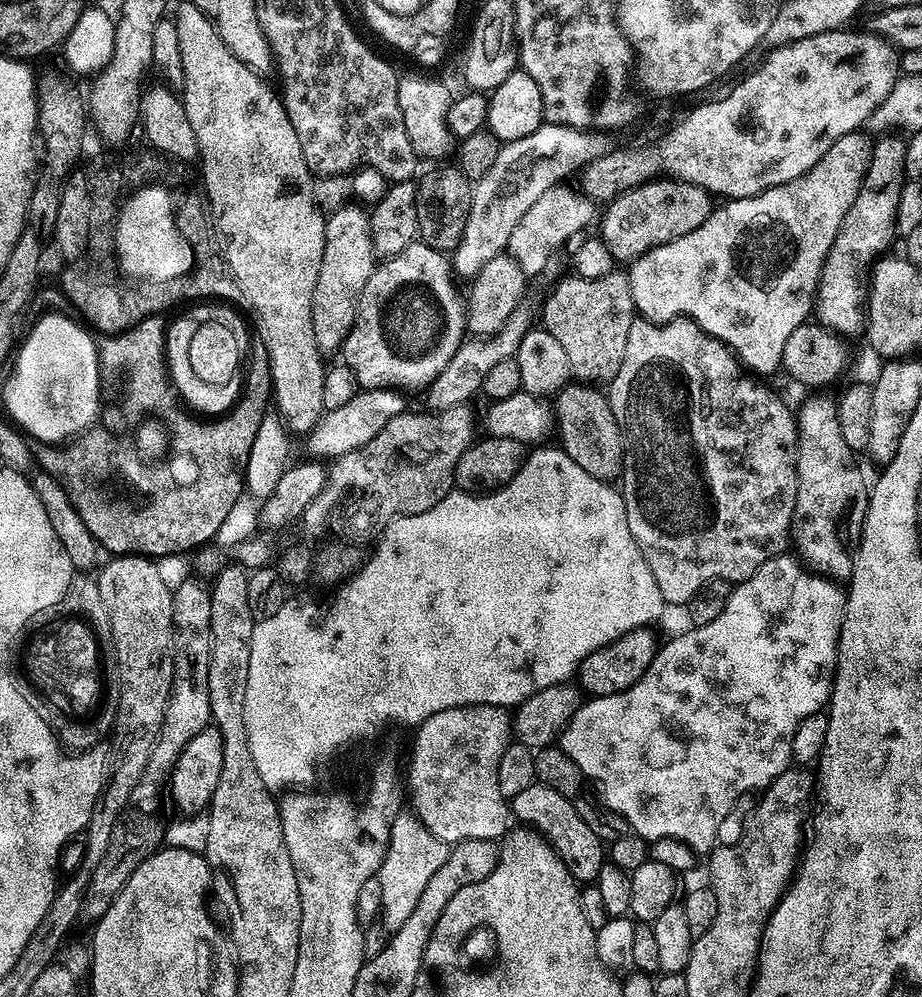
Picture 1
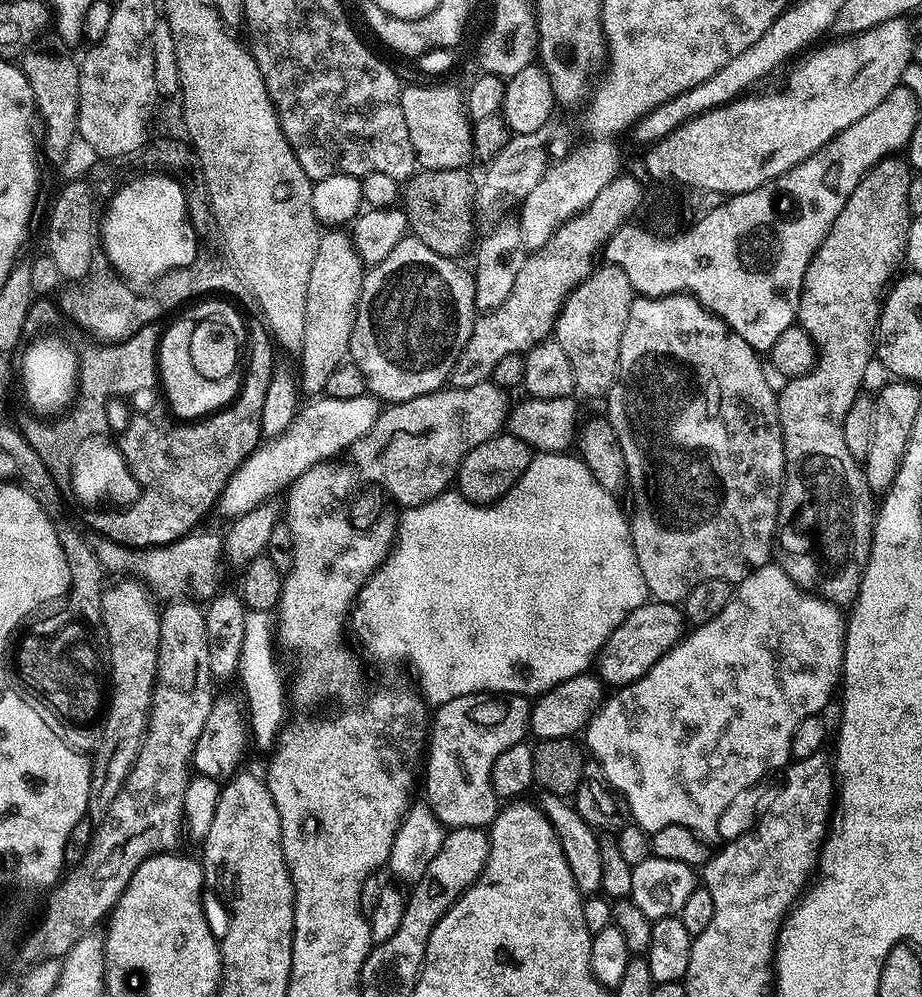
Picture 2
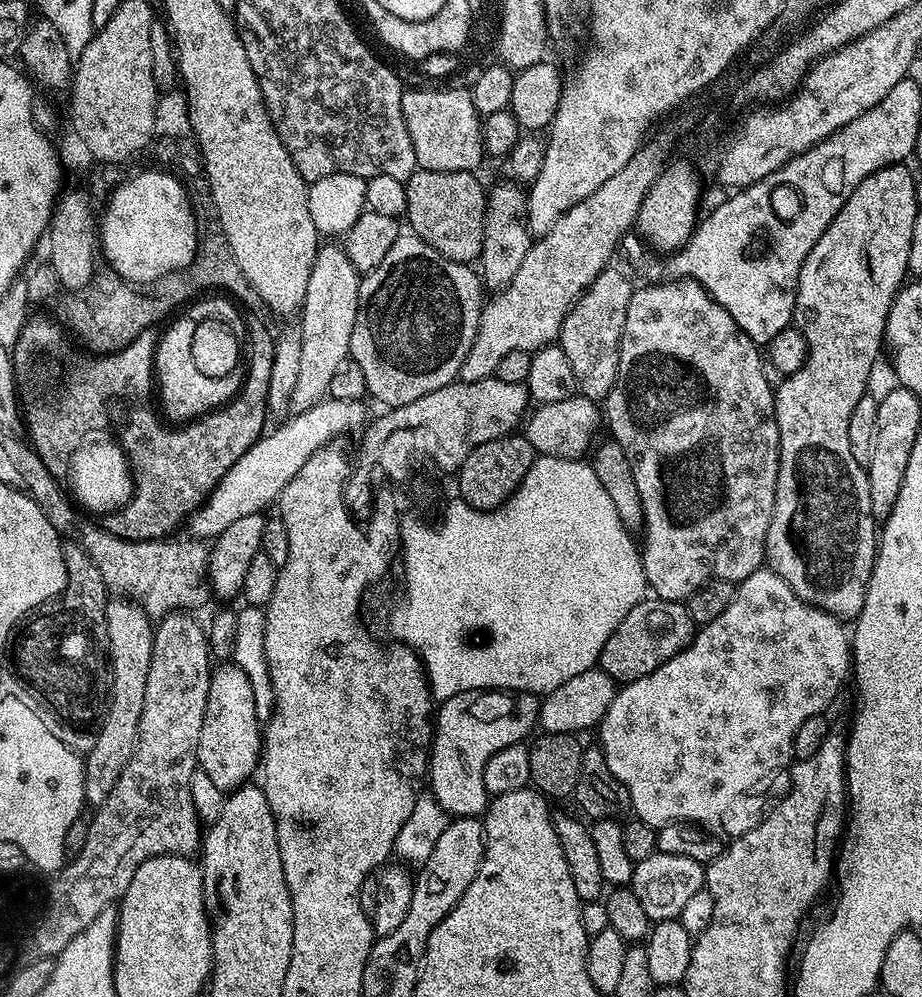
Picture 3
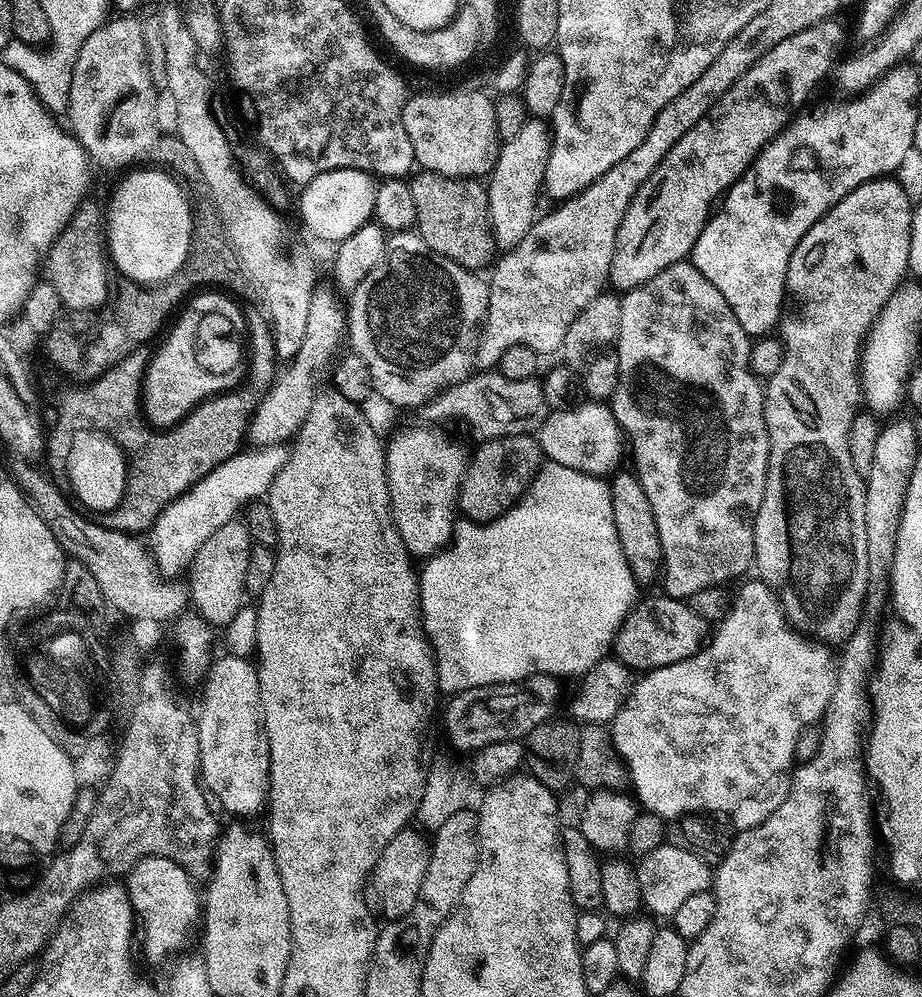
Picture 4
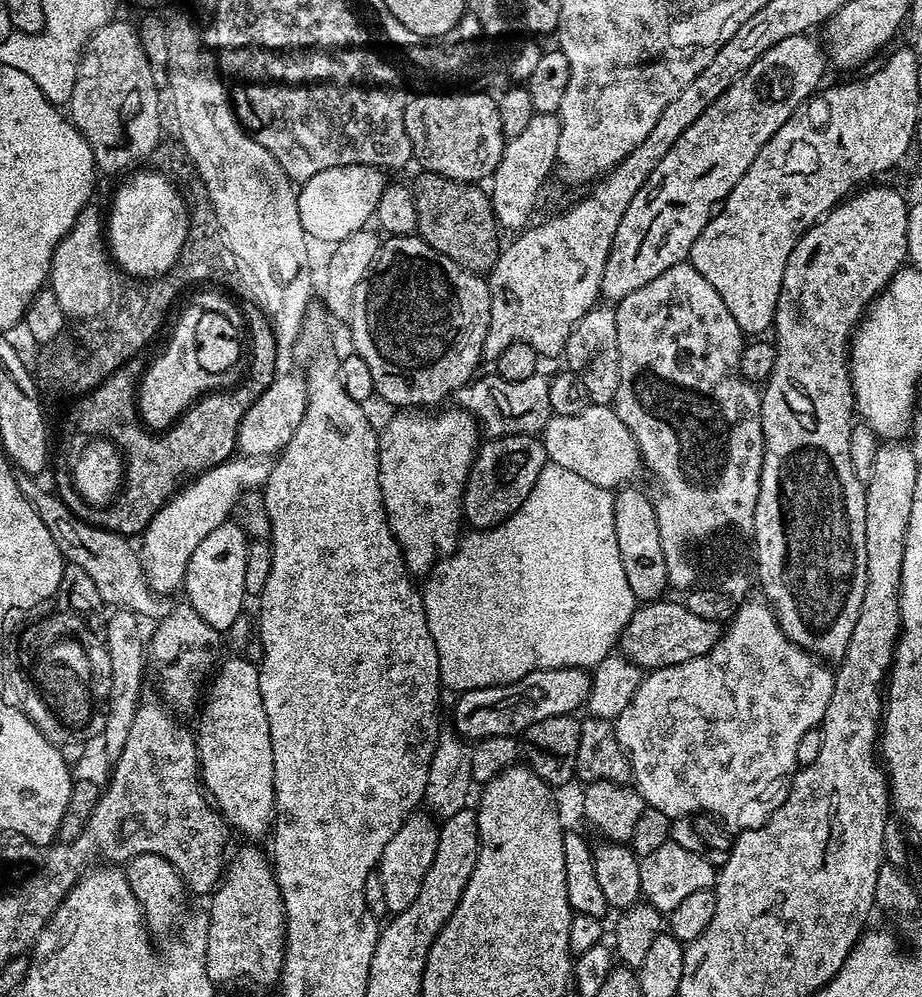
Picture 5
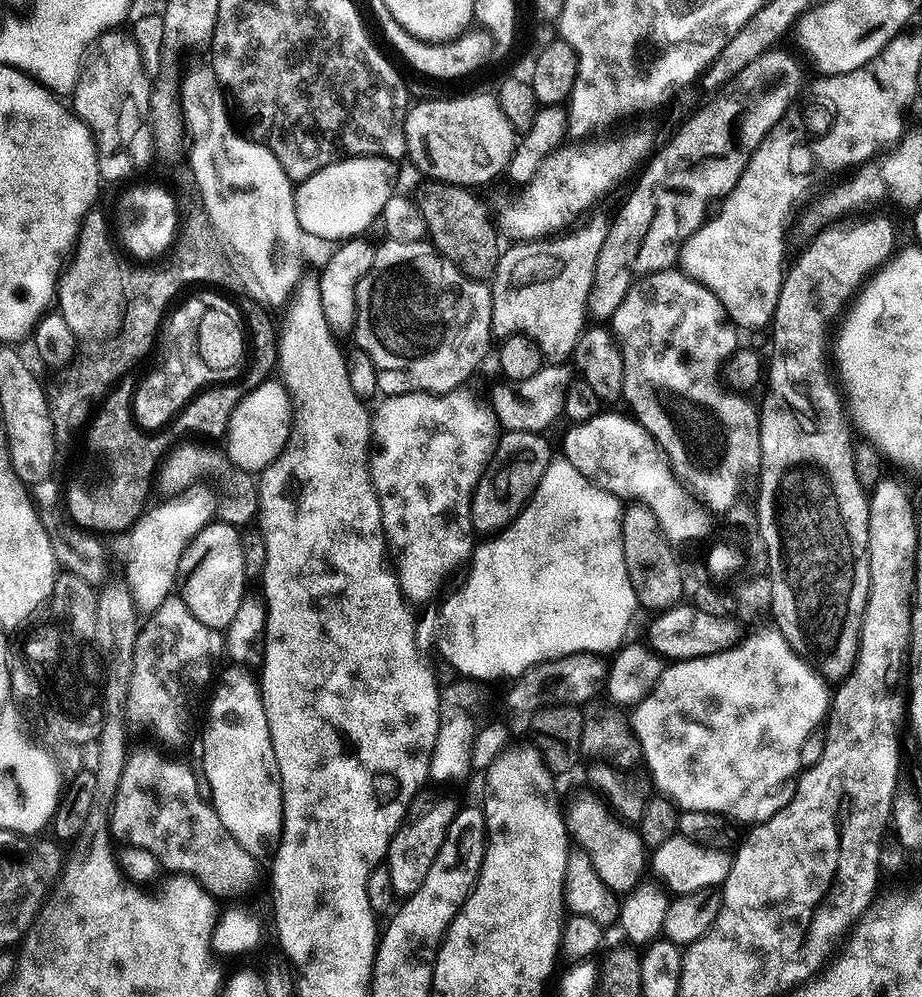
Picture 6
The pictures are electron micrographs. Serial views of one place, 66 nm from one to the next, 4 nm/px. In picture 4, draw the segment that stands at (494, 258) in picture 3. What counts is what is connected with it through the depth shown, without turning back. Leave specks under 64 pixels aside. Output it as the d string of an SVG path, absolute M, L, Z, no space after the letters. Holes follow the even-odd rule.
M529 118L515 138L503 141L496 164L486 180L489 202L489 222L495 247L511 250L526 238L530 226L538 218L536 199L541 199L544 171L552 149L549 125L540 118Z

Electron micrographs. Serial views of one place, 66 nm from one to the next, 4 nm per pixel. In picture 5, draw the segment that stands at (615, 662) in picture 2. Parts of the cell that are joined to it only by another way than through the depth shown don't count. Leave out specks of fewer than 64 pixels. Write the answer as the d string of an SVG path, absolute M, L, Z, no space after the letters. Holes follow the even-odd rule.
M661 598L655 602L641 603L637 607L620 634L618 648L633 663L656 668L665 664L681 664L706 654L719 642L721 635L721 625L706 618L698 618L698 614L690 614L683 603L671 604L668 598Z

